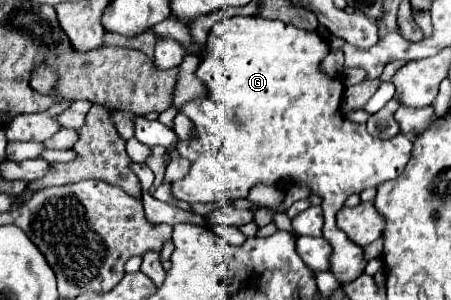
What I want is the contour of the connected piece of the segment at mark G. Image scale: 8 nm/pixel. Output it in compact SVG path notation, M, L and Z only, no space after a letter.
M234 16L234 18L226 18L218 24L214 24L208 32L208 38L206 38L206 46L208 46L208 54L202 58L198 70L196 70L196 76L206 84L206 90L208 90L208 98L206 100L192 100L188 104L182 106L182 114L186 114L192 122L194 122L194 128L198 132L198 140L204 144L206 152L192 164L192 170L186 178L178 180L172 184L170 192L176 200L182 200L182 202L188 202L188 204L196 204L196 202L232 202L232 200L238 200L238 198L246 198L248 190L258 184L258 182L264 182L264 184L276 184L280 180L284 180L286 176L292 176L296 178L300 184L308 184L312 188L314 194L318 194L322 198L322 210L324 210L324 238L326 242L330 242L332 246L332 254L330 254L330 272L336 276L336 280L340 284L346 284L346 282L352 282L354 278L358 278L362 272L364 272L364 250L360 246L356 246L354 242L348 242L346 234L342 234L342 230L336 228L336 212L342 208L344 200L350 196L350 194L358 194L362 192L364 188L372 188L372 186L378 186L386 180L392 180L396 176L400 176L406 168L406 162L410 160L410 152L412 152L412 140L406 138L404 134L398 134L392 138L392 142L388 140L378 140L374 136L368 134L366 126L364 124L354 124L350 120L346 120L344 116L340 116L336 110L340 106L340 98L342 98L342 92L344 92L344 84L338 80L338 78L328 78L326 74L320 72L320 60L328 54L328 44L324 38L320 38L316 32L308 32L308 30L300 30L292 24L286 24L286 22L280 22L280 20L266 20L266 18L260 18L260 16L252 16L252 18L244 18L244 16Z

